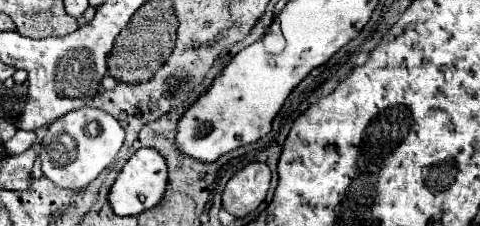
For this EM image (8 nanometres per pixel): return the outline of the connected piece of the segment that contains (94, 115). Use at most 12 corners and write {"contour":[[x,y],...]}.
{"contour":[[75,109],[39,153],[59,187],[89,185],[123,145],[113,115]]}

